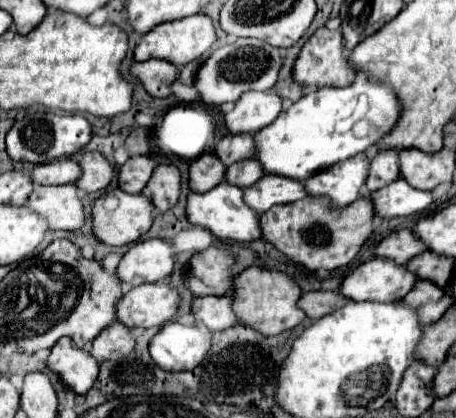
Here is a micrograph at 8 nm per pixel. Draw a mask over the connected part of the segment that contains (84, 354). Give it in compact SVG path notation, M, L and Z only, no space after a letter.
M63 337L51 349L47 367L57 373L63 383L75 393L87 393L99 375L99 361L89 351L71 345L69 337Z

